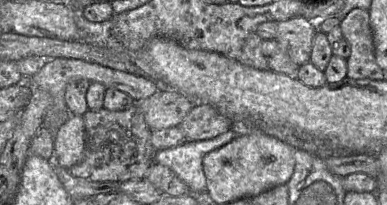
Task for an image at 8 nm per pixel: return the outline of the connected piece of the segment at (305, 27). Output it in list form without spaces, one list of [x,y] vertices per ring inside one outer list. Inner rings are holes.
[[[303,16],[279,21],[276,41],[290,59],[301,66],[310,61],[316,24]]]

